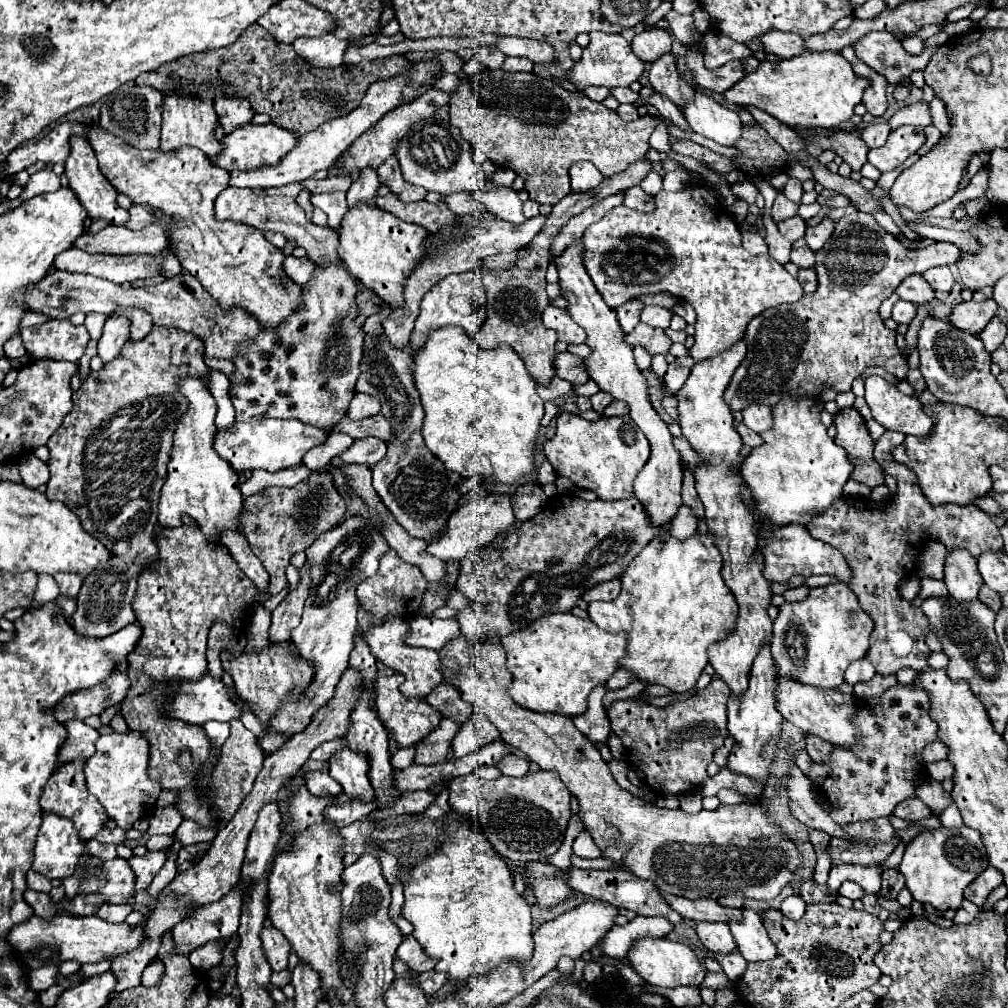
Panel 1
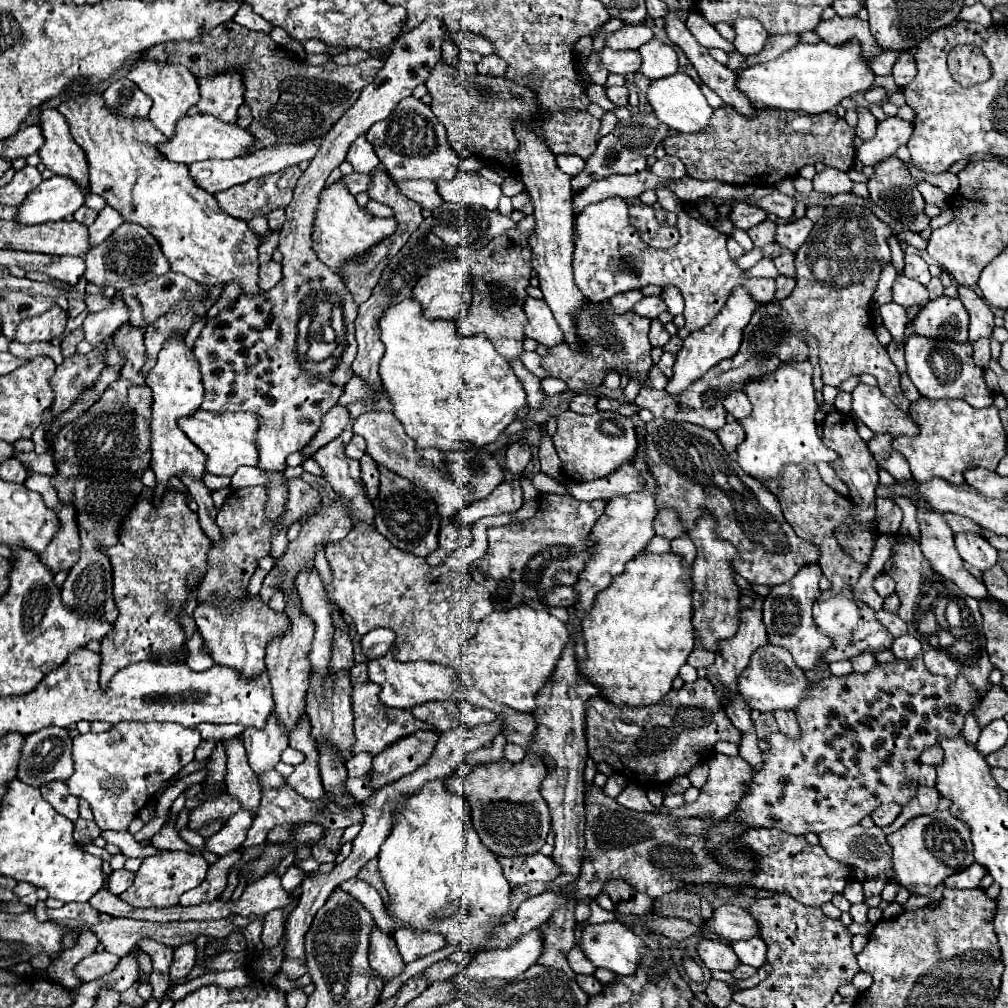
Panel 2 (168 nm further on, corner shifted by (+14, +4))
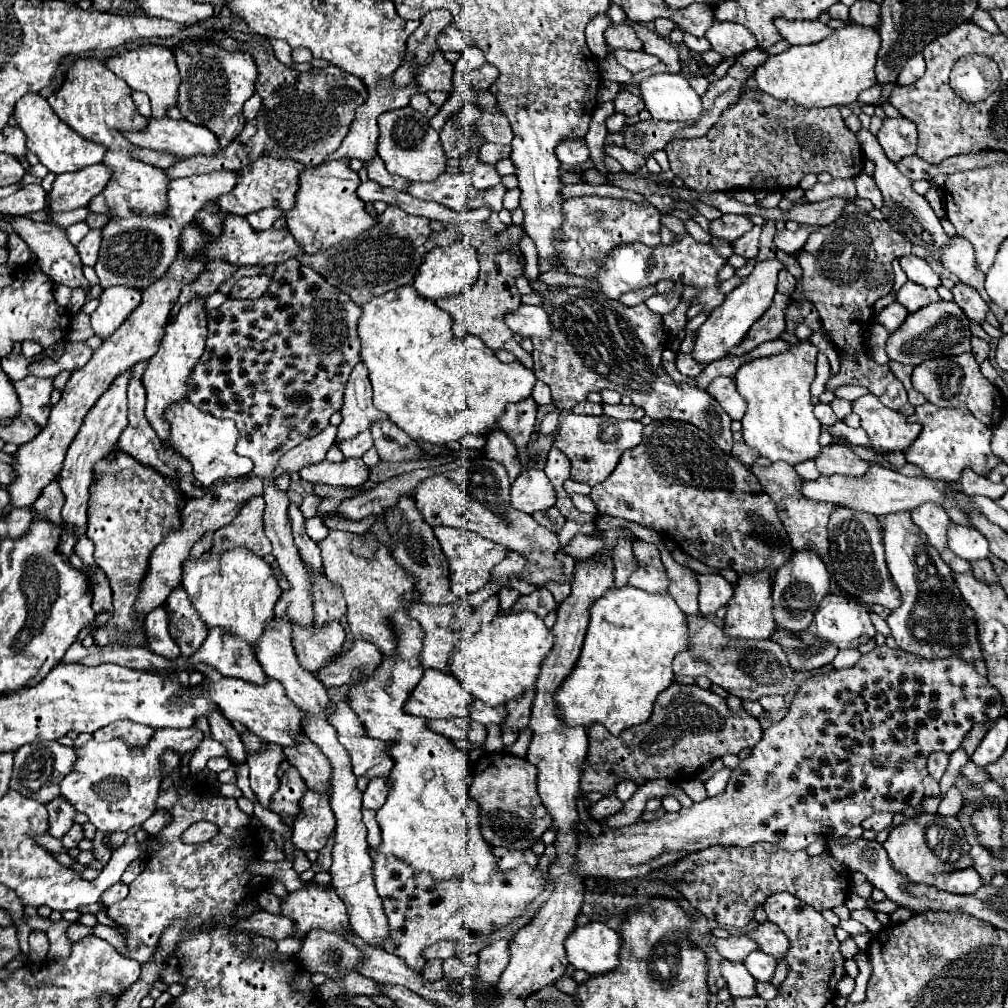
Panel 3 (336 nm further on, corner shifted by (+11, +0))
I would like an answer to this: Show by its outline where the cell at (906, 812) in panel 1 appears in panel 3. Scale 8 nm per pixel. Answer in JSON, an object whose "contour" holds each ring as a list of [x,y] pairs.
{"contour":[[[875,813],[875,815],[867,817],[867,819],[861,823],[861,827],[863,827],[863,829],[873,829],[873,831],[883,831],[885,827],[891,825],[891,819],[893,819],[891,813]]]}

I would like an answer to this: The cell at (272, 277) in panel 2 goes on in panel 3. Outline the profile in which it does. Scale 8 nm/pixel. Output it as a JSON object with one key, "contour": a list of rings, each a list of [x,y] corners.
{"contour":[[[255,275],[255,277],[243,277],[235,283],[229,297],[235,299],[257,299],[267,291],[267,285],[271,283],[269,275]]]}

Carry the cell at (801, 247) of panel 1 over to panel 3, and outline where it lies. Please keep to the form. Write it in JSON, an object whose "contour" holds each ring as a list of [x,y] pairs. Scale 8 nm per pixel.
{"contour":[[[781,269],[779,271],[779,283],[777,283],[777,291],[781,291],[781,293],[787,293],[787,295],[791,295],[793,291],[795,291],[795,283],[797,283],[797,279],[787,271],[787,269]]]}

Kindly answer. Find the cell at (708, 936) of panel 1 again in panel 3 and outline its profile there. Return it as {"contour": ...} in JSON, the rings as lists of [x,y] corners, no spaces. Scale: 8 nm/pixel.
{"contour":[[[723,959],[719,963],[721,977],[727,981],[727,989],[731,991],[733,997],[751,997],[755,995],[755,979],[751,973],[747,973],[743,963],[731,963]]]}

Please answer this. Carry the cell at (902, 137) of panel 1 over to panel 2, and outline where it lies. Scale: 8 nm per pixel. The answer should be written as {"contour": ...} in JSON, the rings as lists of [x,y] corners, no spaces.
{"contour":[[[888,117],[878,123],[876,137],[858,147],[858,159],[862,165],[876,165],[878,161],[896,153],[912,137],[912,123],[900,117]]]}

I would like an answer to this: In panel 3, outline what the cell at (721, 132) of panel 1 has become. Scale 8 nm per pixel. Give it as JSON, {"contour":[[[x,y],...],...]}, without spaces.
{"contour":[[[651,75],[641,81],[639,89],[653,119],[691,123],[703,113],[701,97],[693,91],[683,75]]]}

